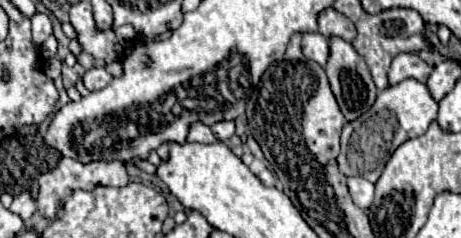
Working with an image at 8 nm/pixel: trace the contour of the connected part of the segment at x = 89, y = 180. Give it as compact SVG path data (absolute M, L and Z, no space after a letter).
M61 157L61 161L45 171L41 177L39 177L39 195L37 195L37 209L43 217L47 219L55 219L61 203L71 195L73 189L85 189L85 191L91 191L93 187L97 185L111 185L111 187L123 187L129 183L129 175L123 167L121 161L113 159L113 161L91 161L91 163L81 163L79 159L67 159L67 157Z

